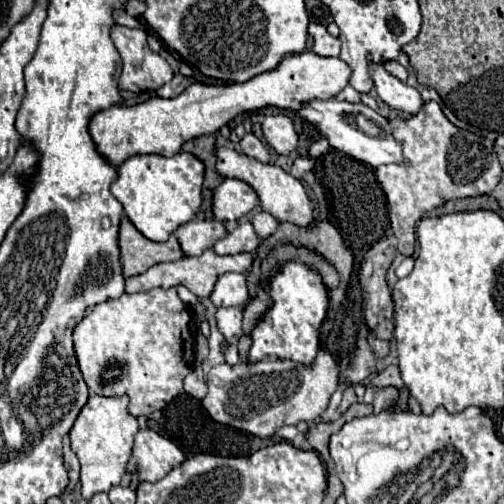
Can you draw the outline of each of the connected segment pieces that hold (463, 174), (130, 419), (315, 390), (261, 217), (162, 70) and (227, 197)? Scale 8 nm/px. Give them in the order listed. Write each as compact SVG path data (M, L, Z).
M425 101L421 105L419 113L411 115L409 119L389 119L389 127L393 131L393 139L399 141L401 147L403 147L403 161L377 167L375 175L377 175L377 181L379 181L379 185L381 185L381 189L383 189L385 197L387 197L389 221L391 221L393 233L395 233L395 237L399 241L399 253L413 255L415 241L417 241L415 239L415 229L417 229L417 223L421 221L421 217L427 211L443 205L449 199L463 199L463 197L475 197L475 195L491 193L501 181L503 165L499 163L493 141L455 127L445 117L445 113L437 105L437 101Z
M97 393L89 395L87 405L81 409L73 429L69 431L71 449L79 457L81 463L81 493L85 499L91 499L99 491L109 491L119 485L125 475L127 459L131 457L133 437L139 431L137 419L127 411L129 397L103 397Z
M323 349L311 367L281 359L263 359L251 365L243 361L237 365L221 363L209 371L207 385L209 393L201 403L217 423L267 439L283 425L297 425L299 421L311 423L321 417L339 385L339 365L333 355Z
M259 211L255 217L253 217L253 227L255 227L255 231L257 231L257 235L261 239L267 237L267 235L271 235L271 233L275 232L279 223L278 221L265 211Z
M113 25L111 39L123 59L123 73L119 79L121 91L155 91L173 79L169 63L149 49L147 31Z
M223 179L213 191L213 215L217 221L237 221L257 205L257 193L239 179Z

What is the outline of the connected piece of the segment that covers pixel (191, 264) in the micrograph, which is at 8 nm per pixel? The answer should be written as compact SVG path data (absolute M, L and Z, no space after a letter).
M207 249L199 257L185 257L185 259L177 259L177 261L171 261L171 263L157 263L157 265L153 265L151 269L147 269L141 275L127 277L125 279L125 293L141 293L141 291L149 291L149 289L155 289L155 287L169 289L169 287L185 285L191 293L195 293L201 299L201 297L209 297L211 295L211 291L215 287L215 279L219 275L229 273L229 271L247 273L251 269L251 263L253 263L253 255L251 253L221 257L221 255L215 255L215 251Z

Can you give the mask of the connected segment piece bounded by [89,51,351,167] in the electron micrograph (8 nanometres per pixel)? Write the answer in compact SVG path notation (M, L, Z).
M301 51L287 55L275 71L267 71L249 79L247 83L231 85L201 85L191 83L175 99L151 97L137 105L113 105L97 111L89 121L89 135L97 147L97 153L113 167L119 167L125 159L141 153L157 153L173 157L183 143L219 131L227 121L245 111L263 107L281 107L297 111L297 105L311 99L331 99L345 85L349 85L351 67L339 57L321 57L313 51Z

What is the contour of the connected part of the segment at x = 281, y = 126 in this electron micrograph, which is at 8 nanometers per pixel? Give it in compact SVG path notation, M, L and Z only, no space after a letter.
M267 115L263 121L263 137L279 155L289 155L297 149L297 133L287 115Z

